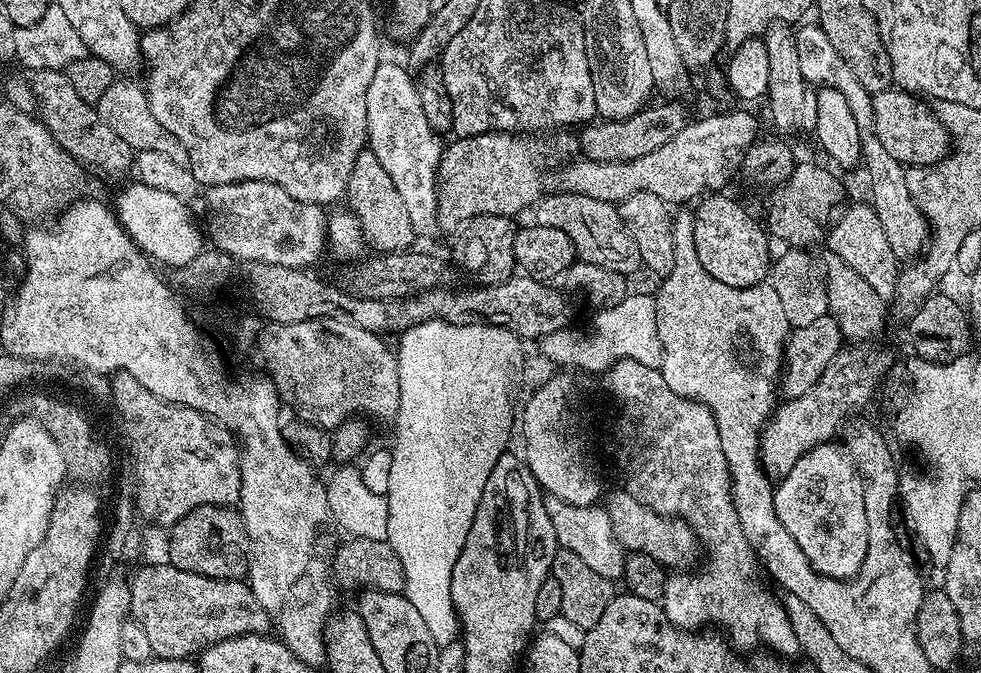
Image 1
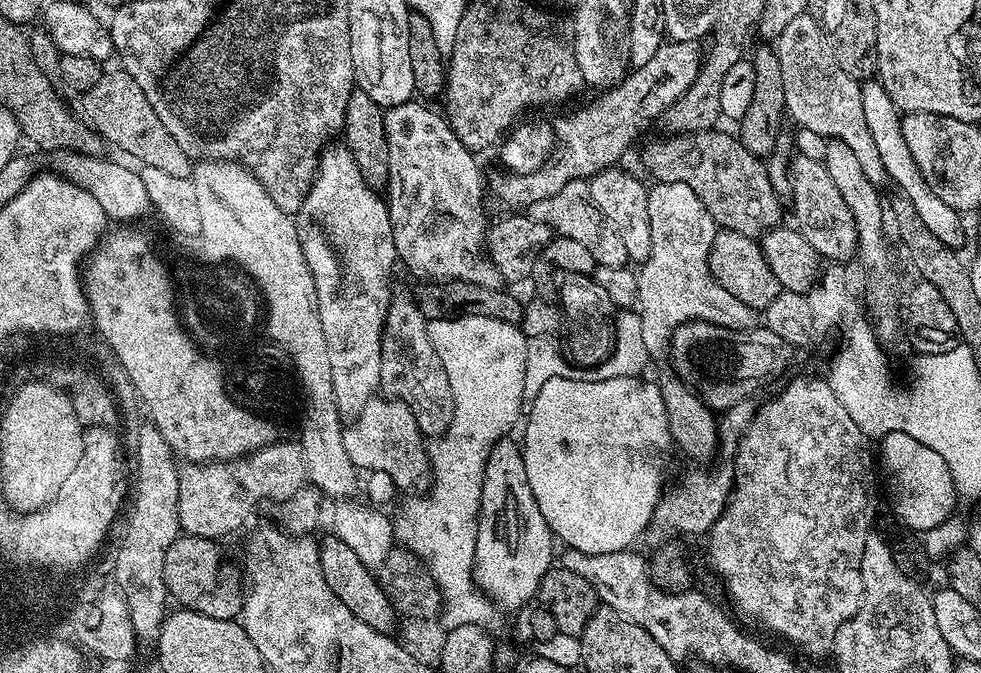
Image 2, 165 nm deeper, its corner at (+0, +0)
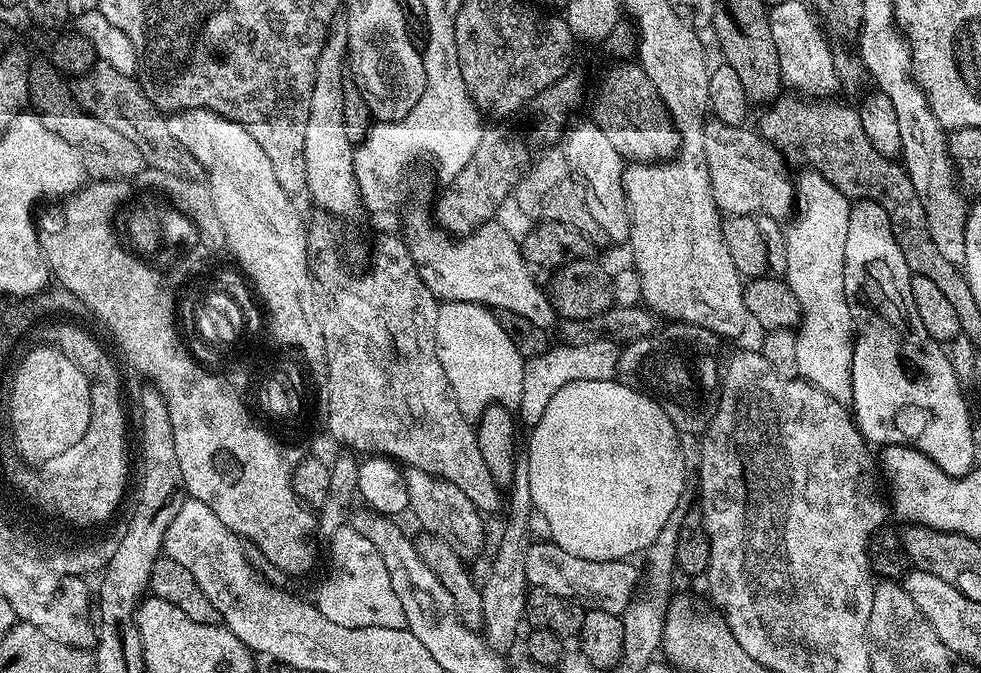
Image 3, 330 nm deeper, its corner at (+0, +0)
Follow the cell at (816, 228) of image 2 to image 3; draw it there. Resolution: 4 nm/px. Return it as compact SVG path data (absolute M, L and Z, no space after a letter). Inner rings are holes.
M715 118L705 119L702 129L700 144L704 147L703 167L708 169L708 181L712 187L712 197L717 209L728 216L752 216L761 212L772 220L787 221L793 215L796 203L796 189L794 187L794 176L788 173L789 165L784 156L777 148L768 143L759 131L751 127L730 126L726 122Z

